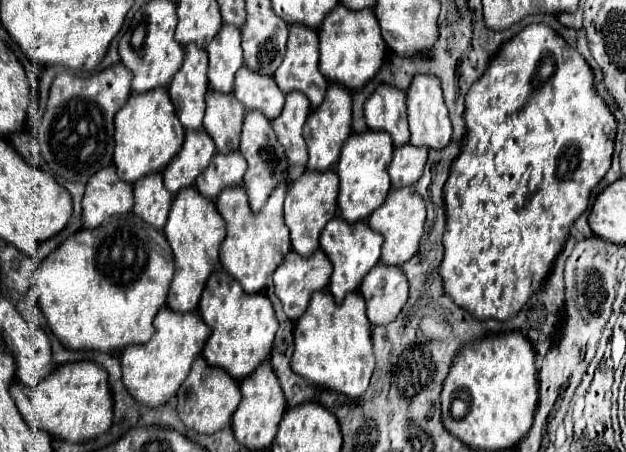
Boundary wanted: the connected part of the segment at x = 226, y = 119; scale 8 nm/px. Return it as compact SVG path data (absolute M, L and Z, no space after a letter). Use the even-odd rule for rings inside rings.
M208 91L204 131L214 139L218 153L238 151L242 123L244 107L232 93L224 95L218 91Z

